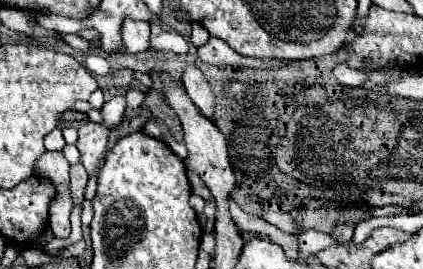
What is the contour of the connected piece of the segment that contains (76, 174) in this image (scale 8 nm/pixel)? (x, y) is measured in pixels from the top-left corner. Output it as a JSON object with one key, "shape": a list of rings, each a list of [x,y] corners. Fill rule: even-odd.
{"shape":[[[76,163],[70,167],[70,193],[72,193],[72,203],[78,205],[84,201],[84,187],[88,181],[88,173],[82,163]]]}

